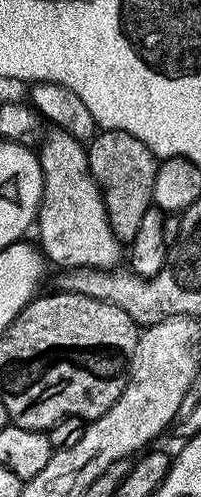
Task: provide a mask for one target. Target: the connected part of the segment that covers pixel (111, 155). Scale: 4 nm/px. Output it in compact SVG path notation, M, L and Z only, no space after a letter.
M111 128L99 131L94 139L89 141L88 155L90 158L90 173L102 191L102 201L108 214L108 222L116 234L116 238L129 242L136 238L136 230L144 214L154 204L154 183L160 163L158 157L140 142L140 138L132 138L124 130Z

